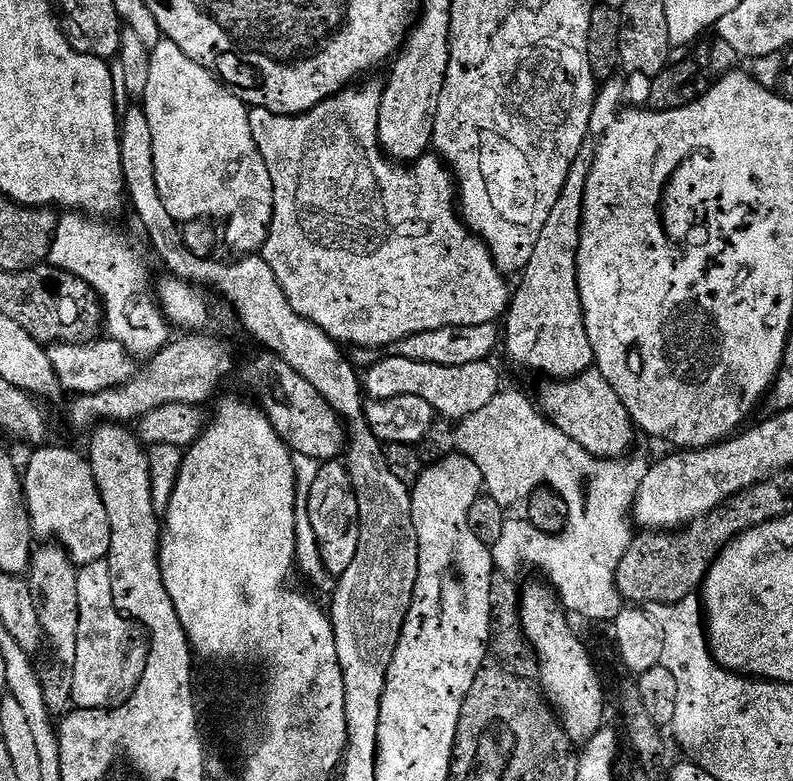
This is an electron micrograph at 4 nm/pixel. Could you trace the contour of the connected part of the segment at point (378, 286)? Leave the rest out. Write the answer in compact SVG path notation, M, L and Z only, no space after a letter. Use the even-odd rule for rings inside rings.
M364 84L360 89L356 87L345 88L302 115L276 115L265 108L254 108L248 113L251 134L254 135L255 145L258 146L263 161L266 162L271 184L274 186L274 214L262 255L270 270L274 270L274 278L278 278L278 286L282 286L290 306L294 306L298 315L314 322L314 326L321 328L331 340L335 340L341 346L352 344L351 346L356 348L378 350L378 347L386 344L395 346L400 340L410 338L414 334L433 332L450 326L461 328L461 326L496 324L507 313L510 303L510 284L508 288L507 282L504 281L507 279L494 262L488 245L470 231L461 213L457 211L458 188L454 183L453 173L446 167L445 161L436 154L425 154L411 164L390 162L376 138L380 99L384 89L380 84Z

